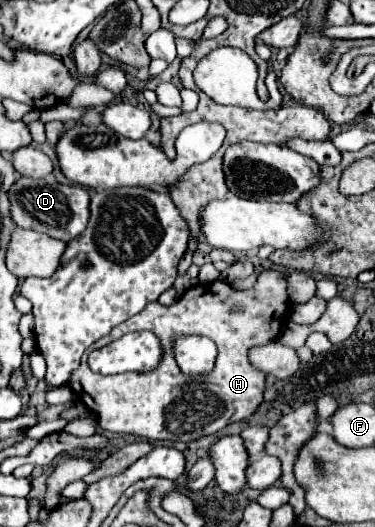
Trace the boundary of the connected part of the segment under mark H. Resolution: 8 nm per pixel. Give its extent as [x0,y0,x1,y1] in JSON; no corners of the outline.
[69,271,289,443]

